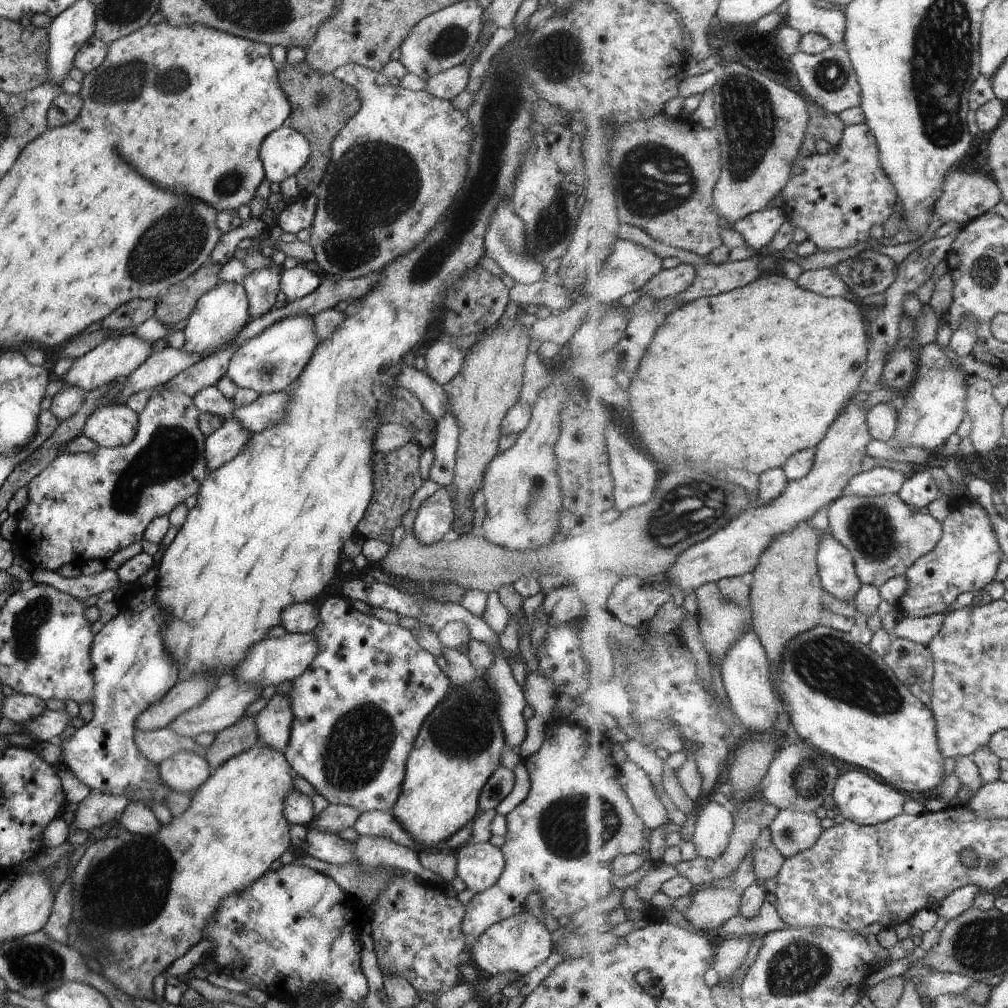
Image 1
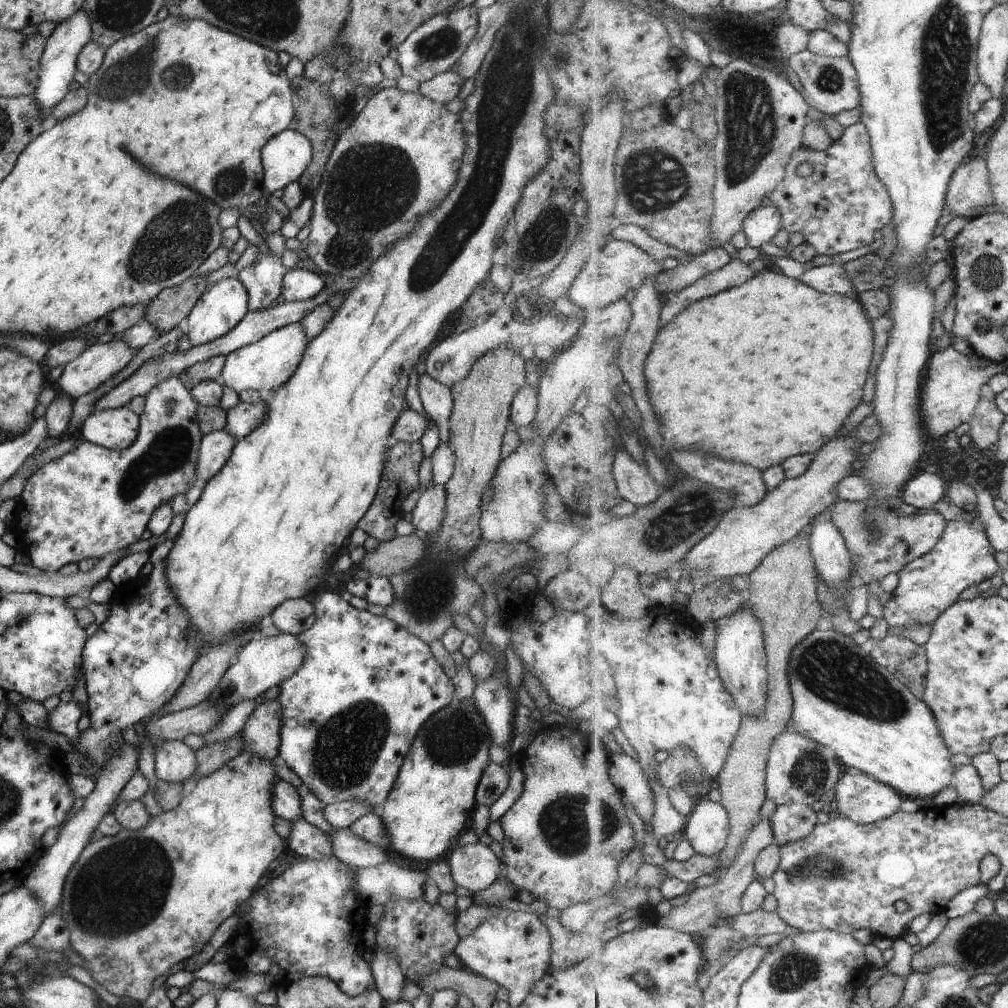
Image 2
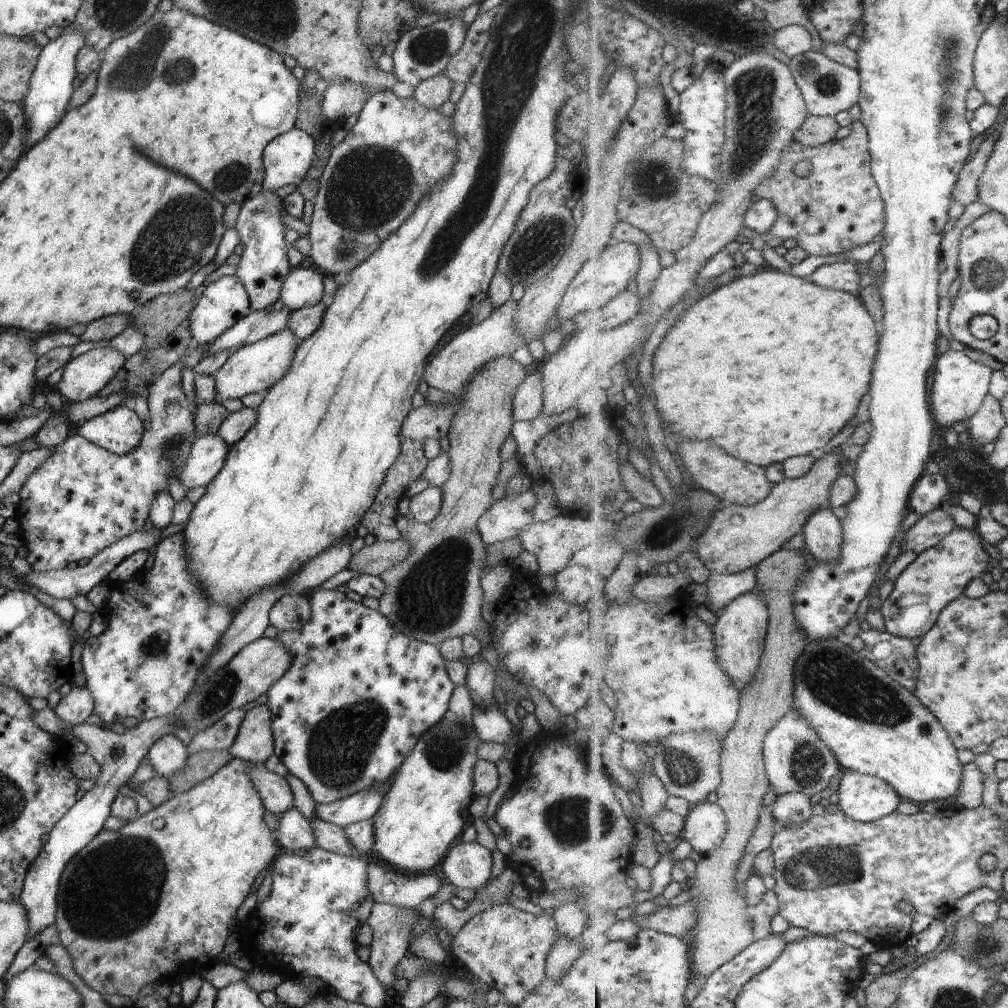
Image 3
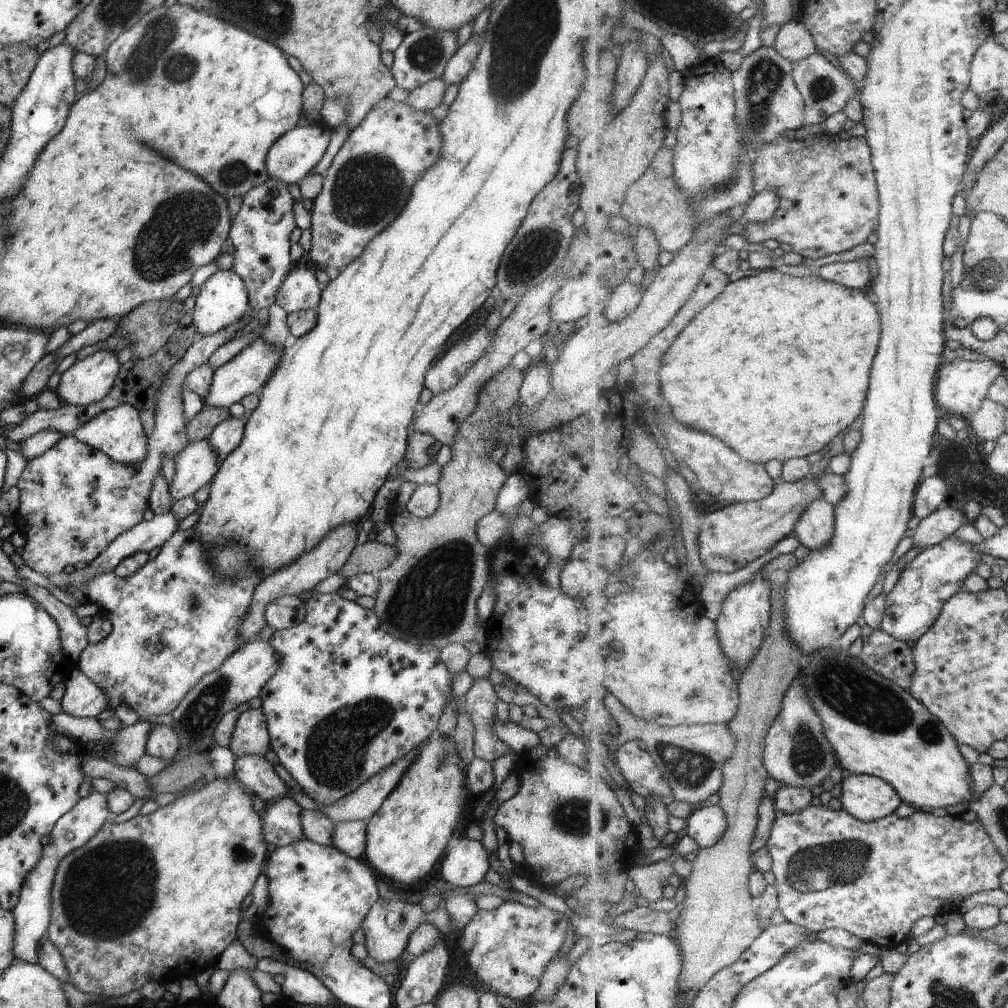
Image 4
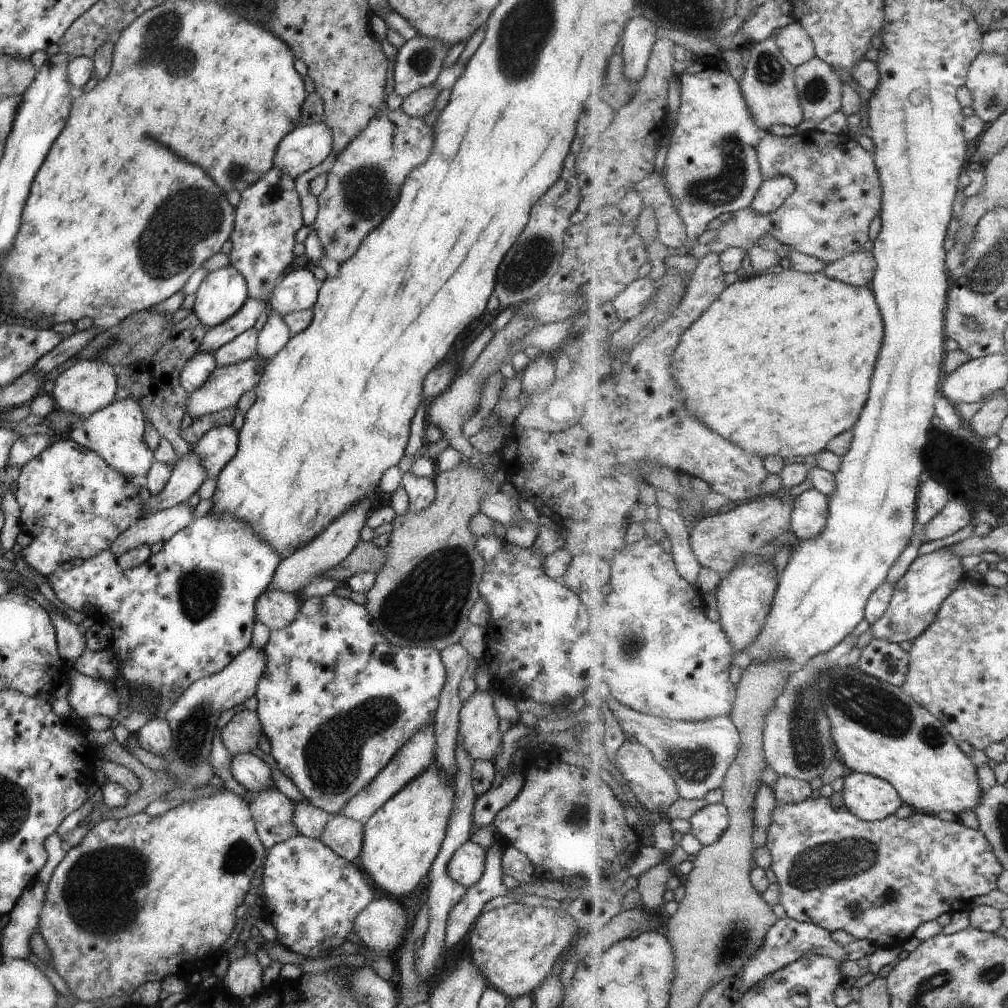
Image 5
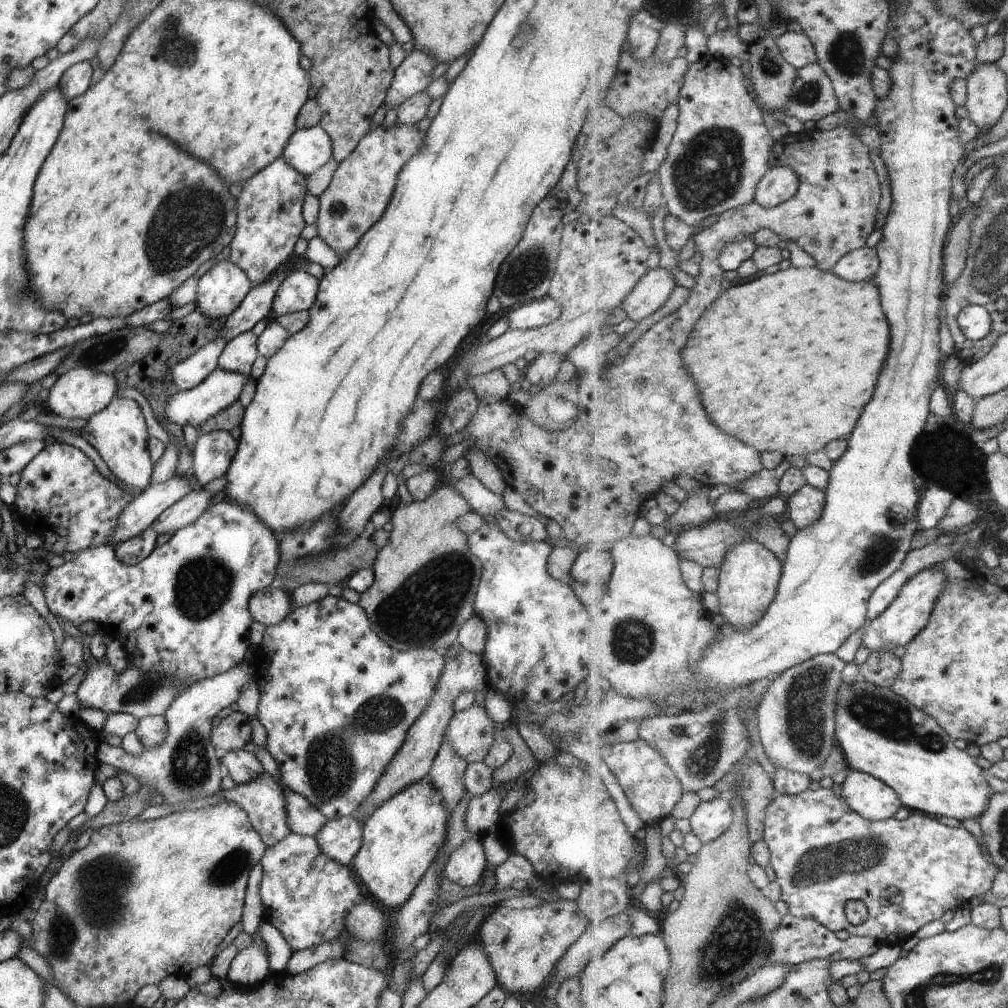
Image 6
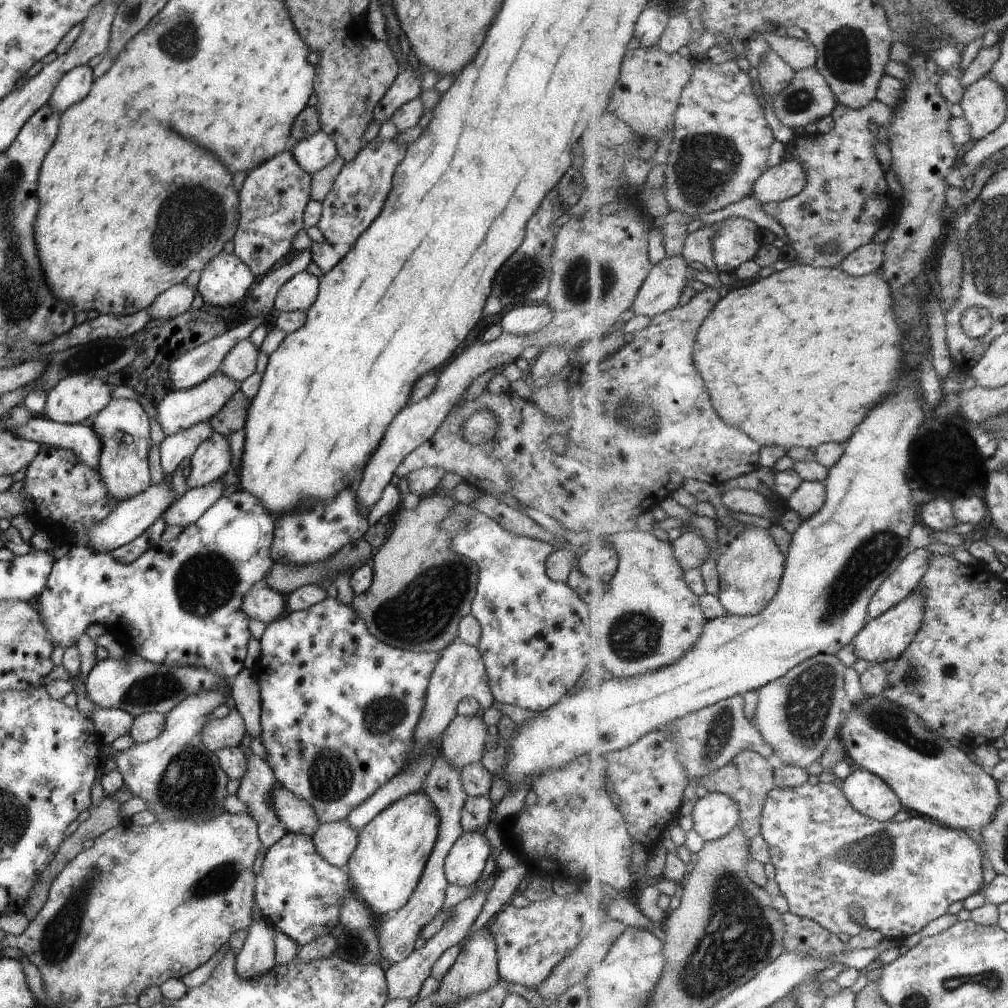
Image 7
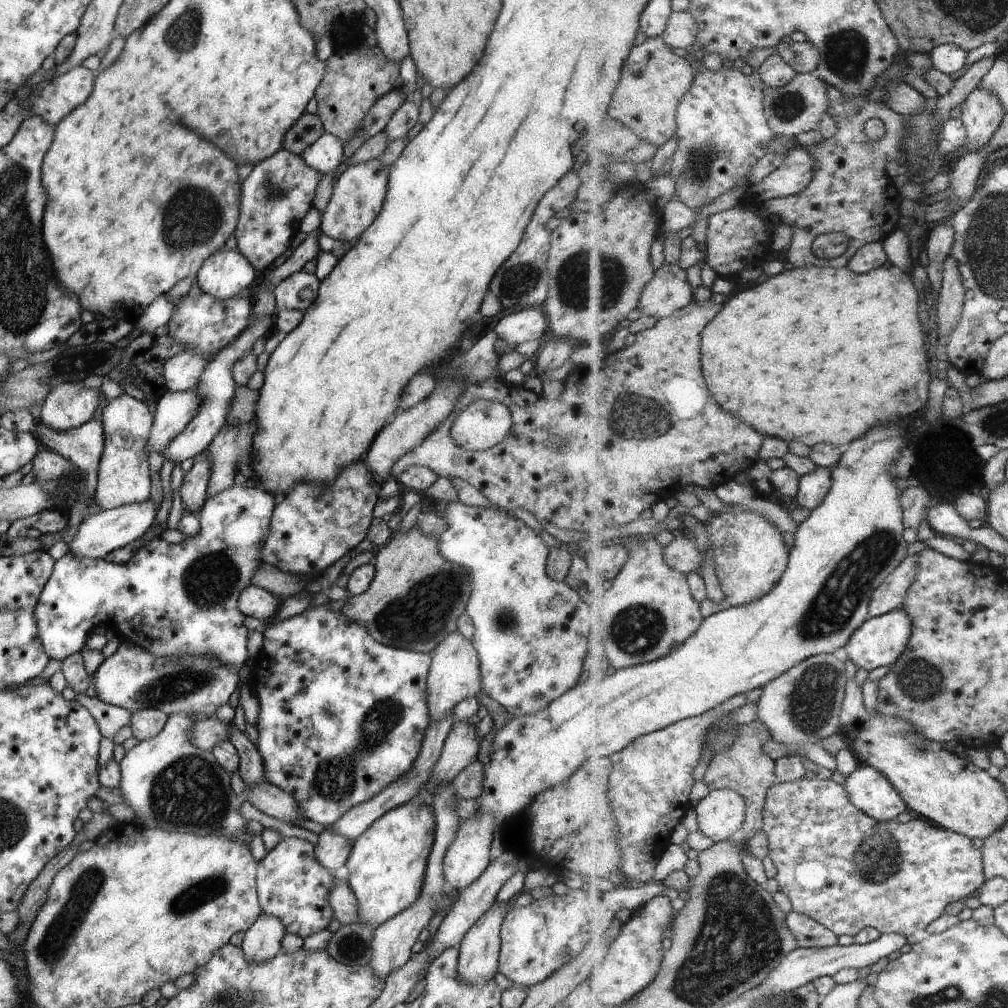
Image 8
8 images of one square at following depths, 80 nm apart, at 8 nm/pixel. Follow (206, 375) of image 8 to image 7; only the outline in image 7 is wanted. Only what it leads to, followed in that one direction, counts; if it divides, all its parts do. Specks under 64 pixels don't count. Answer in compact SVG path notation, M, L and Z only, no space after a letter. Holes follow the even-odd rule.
M207 421L191 425L172 435L166 435L159 443L160 467L164 475L171 475L179 462L189 456L195 447L213 432Z

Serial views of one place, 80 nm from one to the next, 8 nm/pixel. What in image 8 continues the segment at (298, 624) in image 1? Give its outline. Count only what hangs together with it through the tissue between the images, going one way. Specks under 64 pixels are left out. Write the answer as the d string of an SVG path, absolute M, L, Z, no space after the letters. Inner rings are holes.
M250 584L239 593L236 603L237 610L245 617L250 616L267 623L274 618L280 600L270 592Z

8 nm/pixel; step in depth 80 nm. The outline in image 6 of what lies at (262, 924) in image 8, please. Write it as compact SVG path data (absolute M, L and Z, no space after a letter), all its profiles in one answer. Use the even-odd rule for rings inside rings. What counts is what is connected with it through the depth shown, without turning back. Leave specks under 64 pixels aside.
M255 942L237 951L228 967L226 978L238 987L253 987L261 984L269 973L267 952Z

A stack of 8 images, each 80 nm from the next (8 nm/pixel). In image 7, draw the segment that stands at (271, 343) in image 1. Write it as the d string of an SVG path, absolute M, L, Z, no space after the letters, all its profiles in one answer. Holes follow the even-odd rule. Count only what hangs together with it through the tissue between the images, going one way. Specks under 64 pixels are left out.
M219 371L210 374L203 382L188 389L171 389L167 391L156 406L157 422L166 435L172 435L181 429L210 419L239 389L239 383Z

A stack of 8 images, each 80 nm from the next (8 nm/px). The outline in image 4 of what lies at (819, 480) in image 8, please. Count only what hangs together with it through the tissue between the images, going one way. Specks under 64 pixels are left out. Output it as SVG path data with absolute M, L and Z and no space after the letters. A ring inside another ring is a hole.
M825 498L811 503L796 524L794 535L811 551L825 551L836 533L836 508Z

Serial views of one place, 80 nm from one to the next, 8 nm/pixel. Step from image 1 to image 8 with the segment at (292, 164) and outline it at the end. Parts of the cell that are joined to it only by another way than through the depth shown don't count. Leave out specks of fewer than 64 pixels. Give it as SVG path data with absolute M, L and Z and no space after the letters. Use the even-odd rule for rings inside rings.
M323 133L299 154L301 160L318 173L338 171L345 163L343 143L329 133Z

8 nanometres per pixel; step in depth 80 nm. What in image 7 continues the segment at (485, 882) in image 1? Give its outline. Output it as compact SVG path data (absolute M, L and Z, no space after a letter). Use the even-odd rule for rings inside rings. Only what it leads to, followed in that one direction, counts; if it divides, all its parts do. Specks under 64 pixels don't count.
M463 830L444 858L449 884L468 887L477 883L489 854L489 844L482 833Z

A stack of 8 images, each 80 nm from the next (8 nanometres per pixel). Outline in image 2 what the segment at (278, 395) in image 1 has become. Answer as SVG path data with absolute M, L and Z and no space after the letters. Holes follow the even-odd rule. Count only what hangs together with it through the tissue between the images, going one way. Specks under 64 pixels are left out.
M261 400L256 403L239 401L226 410L226 423L223 429L240 439L265 420L267 408L266 402Z

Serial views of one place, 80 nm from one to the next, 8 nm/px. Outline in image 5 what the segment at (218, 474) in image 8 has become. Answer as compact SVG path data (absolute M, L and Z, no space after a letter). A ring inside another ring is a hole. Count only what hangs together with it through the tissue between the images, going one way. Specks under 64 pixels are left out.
M179 503L158 510L148 517L141 517L120 532L108 549L117 558L139 545L149 547L155 542L166 541L191 520L192 511L193 508L187 504Z

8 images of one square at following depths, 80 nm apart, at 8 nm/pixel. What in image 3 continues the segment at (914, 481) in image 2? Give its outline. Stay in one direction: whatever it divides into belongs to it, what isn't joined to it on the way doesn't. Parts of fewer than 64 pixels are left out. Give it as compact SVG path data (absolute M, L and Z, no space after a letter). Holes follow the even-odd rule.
M924 474L913 487L909 508L919 514L928 515L944 502L949 484L941 474Z

